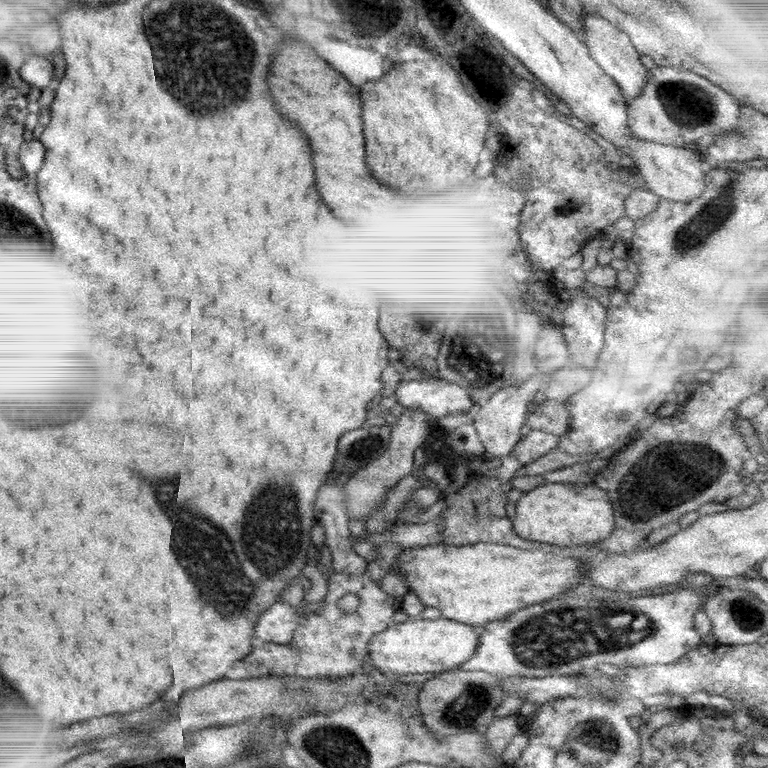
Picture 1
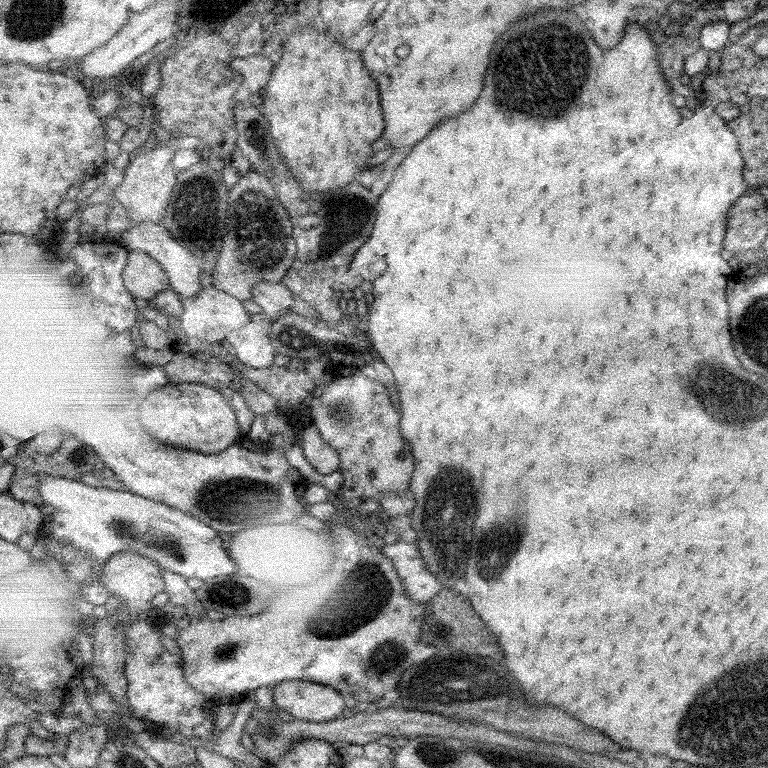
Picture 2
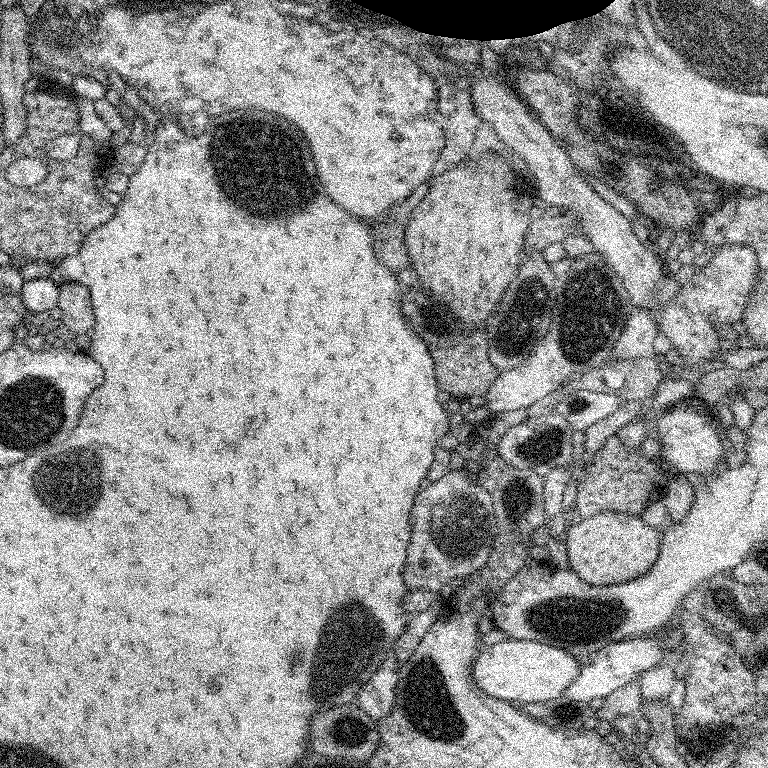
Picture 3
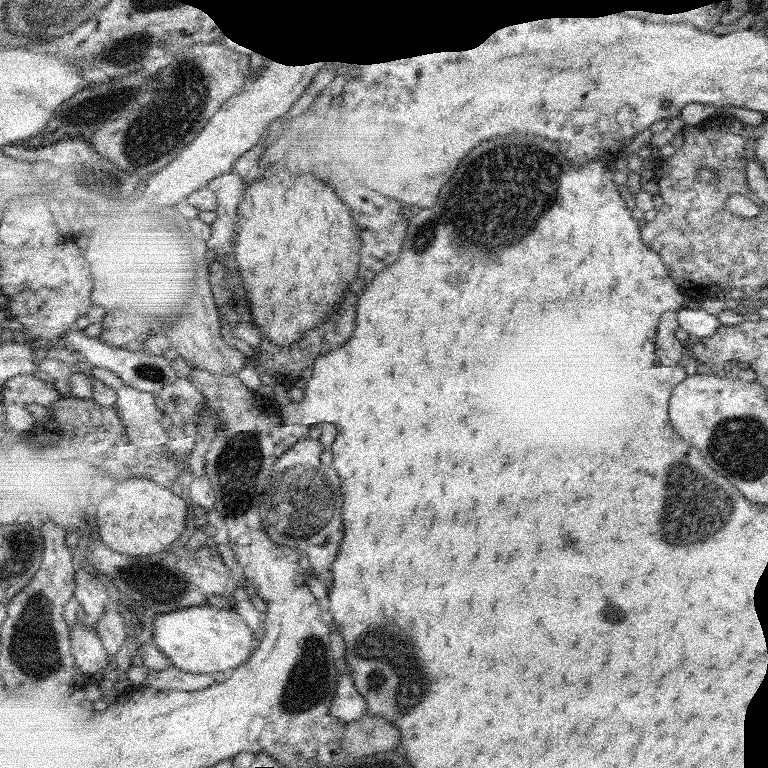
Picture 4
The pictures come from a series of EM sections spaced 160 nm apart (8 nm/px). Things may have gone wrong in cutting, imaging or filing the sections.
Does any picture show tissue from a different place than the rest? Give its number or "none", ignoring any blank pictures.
none

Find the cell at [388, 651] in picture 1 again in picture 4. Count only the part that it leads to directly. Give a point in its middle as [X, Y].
[201, 640]

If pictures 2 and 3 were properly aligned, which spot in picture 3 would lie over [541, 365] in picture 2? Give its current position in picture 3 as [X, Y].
[266, 459]

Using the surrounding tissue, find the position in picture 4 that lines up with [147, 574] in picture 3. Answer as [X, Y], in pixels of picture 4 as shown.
[604, 586]

